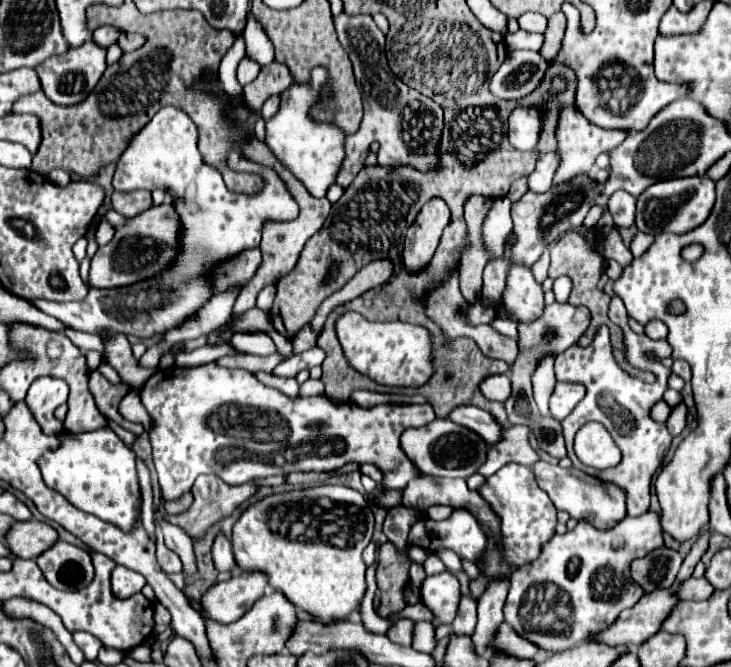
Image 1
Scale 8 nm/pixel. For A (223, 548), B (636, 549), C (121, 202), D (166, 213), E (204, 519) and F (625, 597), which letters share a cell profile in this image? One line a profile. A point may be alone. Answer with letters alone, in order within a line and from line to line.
A
B F
C
D
E

